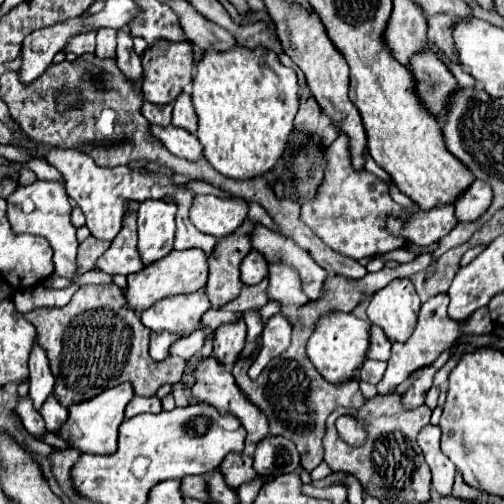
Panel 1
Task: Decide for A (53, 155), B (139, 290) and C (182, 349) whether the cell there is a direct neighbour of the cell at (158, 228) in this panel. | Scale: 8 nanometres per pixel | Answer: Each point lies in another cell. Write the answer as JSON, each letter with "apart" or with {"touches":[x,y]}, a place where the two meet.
{"A":{"touches":[175,223]},"B":{"touches":[159,259]},"C":"apart"}

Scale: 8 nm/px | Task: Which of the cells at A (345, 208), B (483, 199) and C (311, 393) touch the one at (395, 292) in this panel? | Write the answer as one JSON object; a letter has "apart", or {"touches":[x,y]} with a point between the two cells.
{"A":"apart","B":"apart","C":{"touches":[388,282]}}

